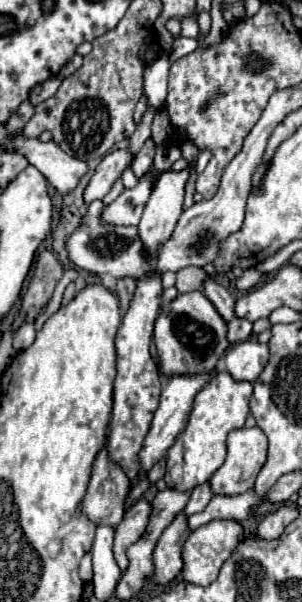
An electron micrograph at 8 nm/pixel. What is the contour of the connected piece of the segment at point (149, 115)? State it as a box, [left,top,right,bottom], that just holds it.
[127,107,155,159]

